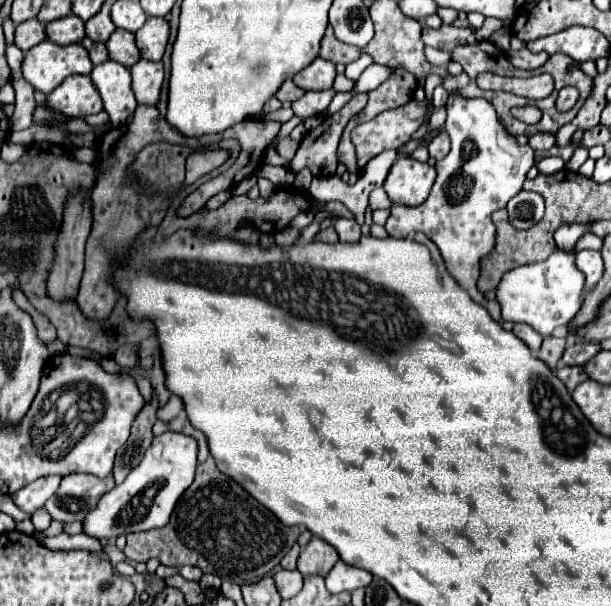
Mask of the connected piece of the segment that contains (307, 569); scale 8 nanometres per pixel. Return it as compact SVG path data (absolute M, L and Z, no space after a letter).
M312 537L298 557L298 571L302 575L326 575L340 559L336 549L320 537Z

